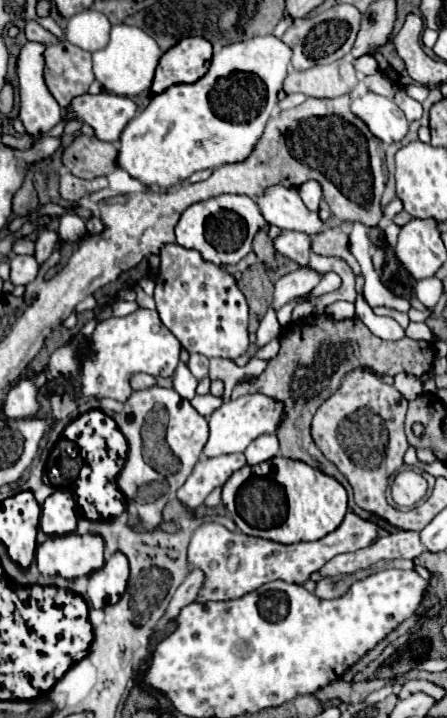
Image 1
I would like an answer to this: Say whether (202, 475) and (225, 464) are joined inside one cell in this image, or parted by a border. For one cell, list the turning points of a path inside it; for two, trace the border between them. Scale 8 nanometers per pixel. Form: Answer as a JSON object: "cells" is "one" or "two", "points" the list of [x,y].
{"cells":"one","points":[[213,468]]}

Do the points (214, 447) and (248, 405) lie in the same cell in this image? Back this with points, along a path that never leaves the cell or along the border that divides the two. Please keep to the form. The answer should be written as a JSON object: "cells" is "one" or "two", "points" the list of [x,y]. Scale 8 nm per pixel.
{"cells":"one","points":[[235,427]]}

